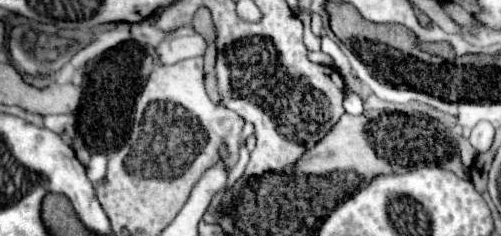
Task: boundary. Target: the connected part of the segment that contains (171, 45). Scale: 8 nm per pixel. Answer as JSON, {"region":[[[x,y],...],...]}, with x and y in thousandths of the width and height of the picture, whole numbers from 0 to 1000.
{"region":[[[363,110],[335,144],[311,220],[323,271],[351,271],[355,254],[403,237],[411,220],[411,169],[383,110]]]}

